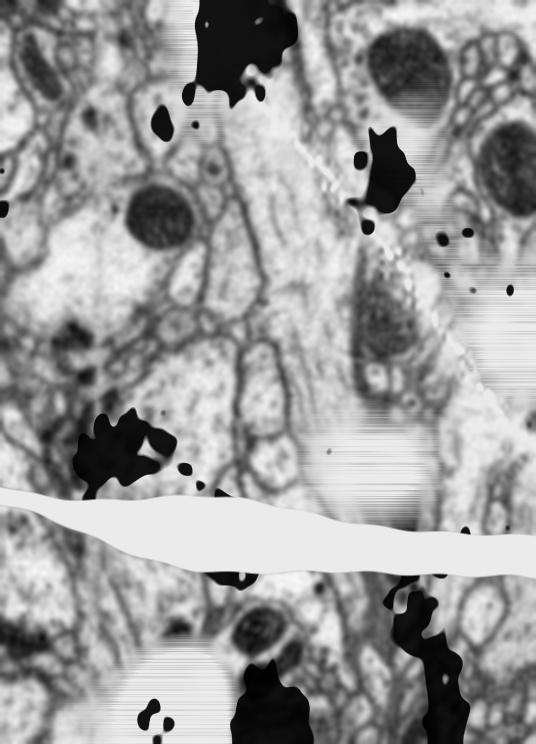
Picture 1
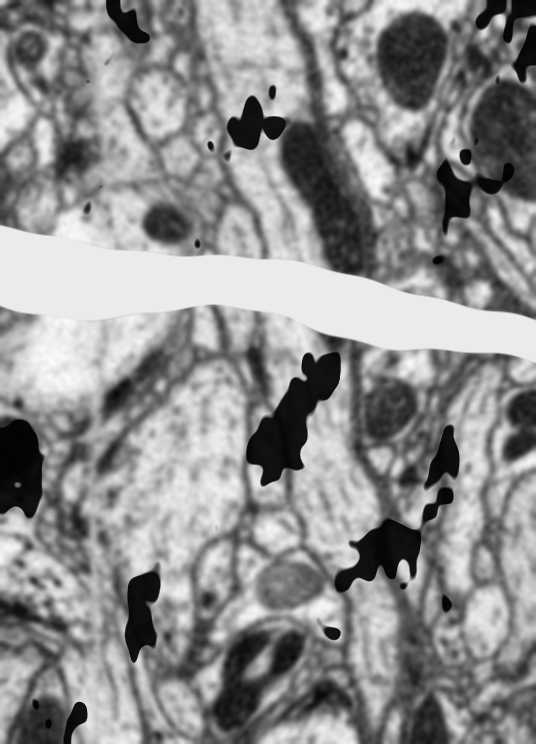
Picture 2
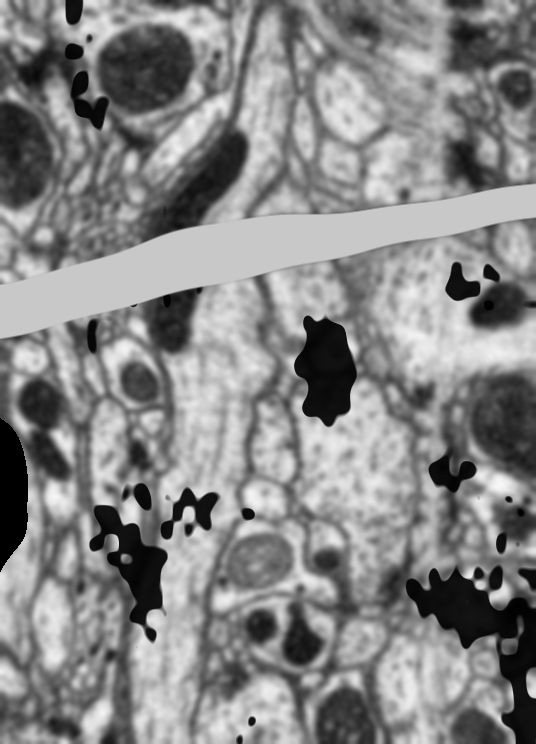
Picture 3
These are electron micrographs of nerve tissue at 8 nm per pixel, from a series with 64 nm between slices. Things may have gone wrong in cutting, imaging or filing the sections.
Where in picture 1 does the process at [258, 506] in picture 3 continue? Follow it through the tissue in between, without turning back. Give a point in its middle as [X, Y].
[273, 463]

